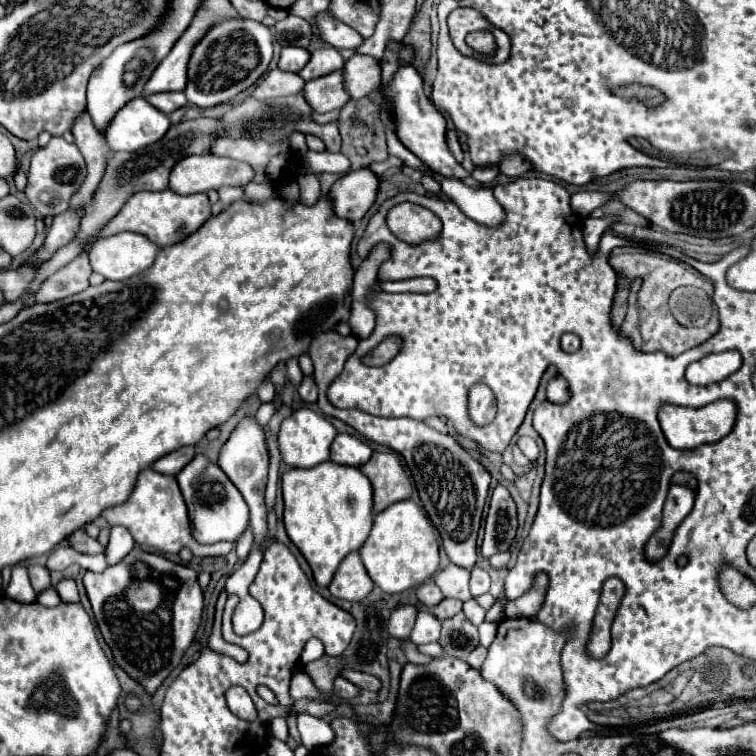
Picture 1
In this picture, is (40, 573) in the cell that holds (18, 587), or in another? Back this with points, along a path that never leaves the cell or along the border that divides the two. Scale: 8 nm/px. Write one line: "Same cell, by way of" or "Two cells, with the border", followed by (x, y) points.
Two cells, with the border (26, 567), (31, 581), (31, 586), (33, 586), (36, 593)

